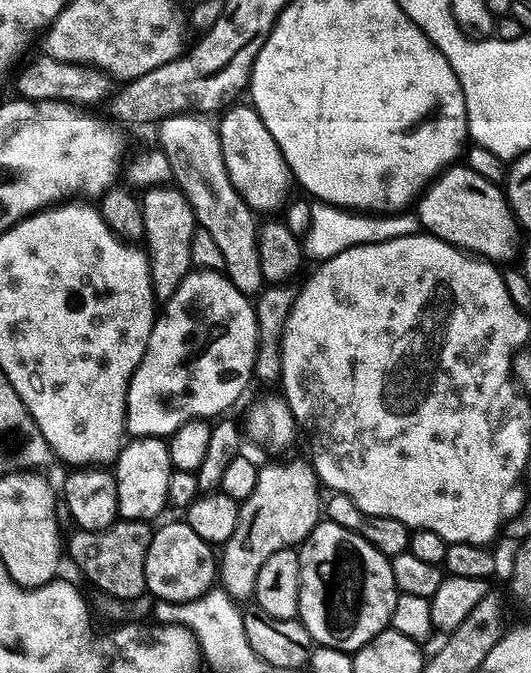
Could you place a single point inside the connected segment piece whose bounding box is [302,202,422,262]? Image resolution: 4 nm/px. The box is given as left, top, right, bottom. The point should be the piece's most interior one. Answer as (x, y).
(332, 229)

